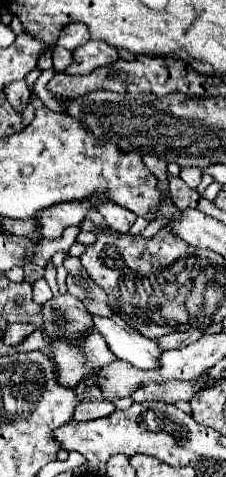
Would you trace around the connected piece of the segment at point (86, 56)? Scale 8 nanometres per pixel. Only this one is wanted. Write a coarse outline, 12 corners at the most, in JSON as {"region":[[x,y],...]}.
{"region":[[90,40],[72,50],[70,76],[118,60],[116,48]]}

